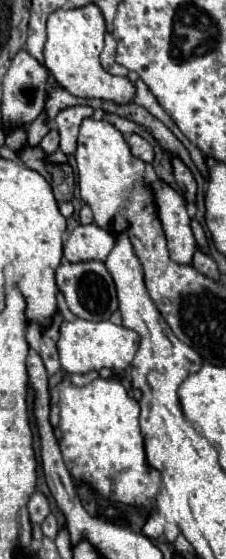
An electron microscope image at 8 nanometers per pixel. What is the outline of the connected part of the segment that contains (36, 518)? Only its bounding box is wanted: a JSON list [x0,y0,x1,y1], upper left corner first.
[28,491,50,523]

